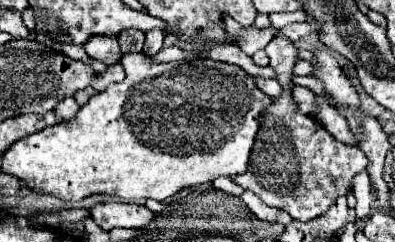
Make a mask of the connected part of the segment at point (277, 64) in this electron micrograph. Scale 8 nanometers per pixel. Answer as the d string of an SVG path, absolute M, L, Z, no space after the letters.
M277 36L277 38L273 38L273 40L267 44L265 52L267 52L269 60L271 60L269 66L277 72L277 80L285 86L285 90L289 90L289 86L291 86L291 76L293 76L291 68L293 68L295 60L297 60L297 50L295 50L295 46L293 46L291 40L287 40L285 36Z

